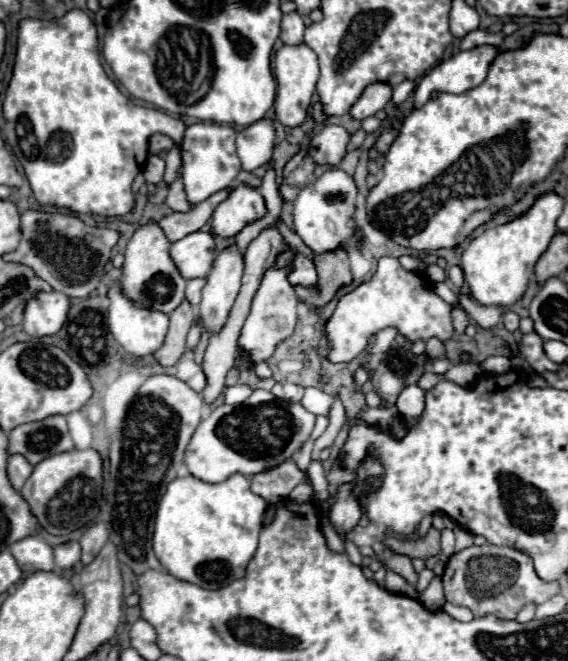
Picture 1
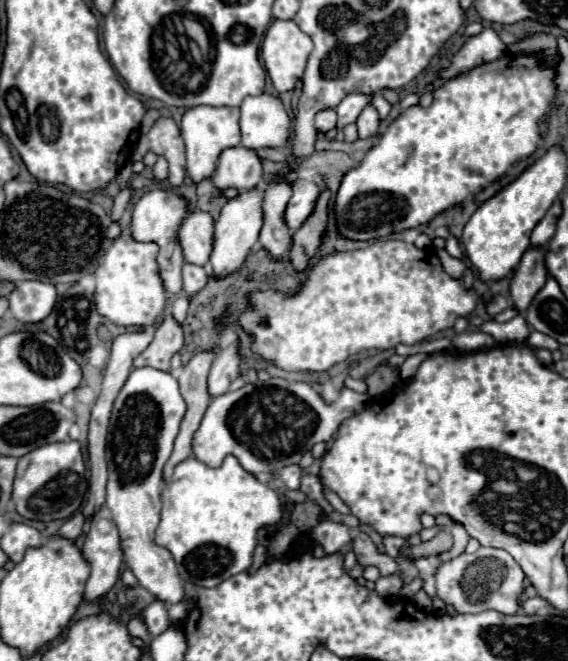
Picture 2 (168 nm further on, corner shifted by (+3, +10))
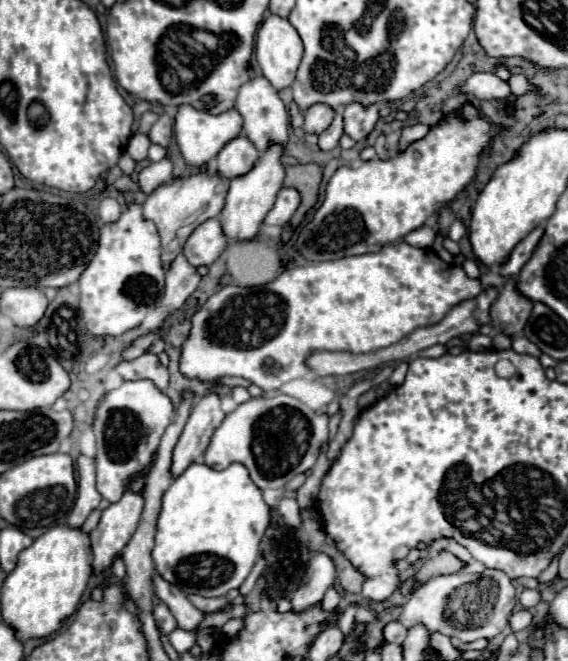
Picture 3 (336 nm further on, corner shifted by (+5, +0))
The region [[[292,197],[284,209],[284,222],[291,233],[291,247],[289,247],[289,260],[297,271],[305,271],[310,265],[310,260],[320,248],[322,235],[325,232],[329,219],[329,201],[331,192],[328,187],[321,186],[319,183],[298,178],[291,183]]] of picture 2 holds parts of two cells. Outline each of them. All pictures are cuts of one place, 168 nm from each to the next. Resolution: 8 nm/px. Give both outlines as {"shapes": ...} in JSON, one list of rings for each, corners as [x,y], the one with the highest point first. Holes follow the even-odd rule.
{"shapes":[[[[298,178],[291,183],[292,197],[284,209],[284,222],[289,231],[296,231],[297,227],[312,214],[322,186],[313,181]]],[[[322,186],[320,195],[313,206],[312,214],[291,233],[291,247],[289,247],[289,260],[297,271],[305,271],[310,260],[320,248],[322,235],[325,232],[329,219],[329,201],[331,192],[328,187]]]]}

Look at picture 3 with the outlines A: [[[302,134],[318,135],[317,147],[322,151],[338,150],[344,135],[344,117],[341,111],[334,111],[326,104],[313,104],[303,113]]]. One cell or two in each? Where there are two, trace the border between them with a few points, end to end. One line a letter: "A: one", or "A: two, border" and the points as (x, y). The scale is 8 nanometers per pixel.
A: two, border (335, 111), (332, 121), (318, 135)

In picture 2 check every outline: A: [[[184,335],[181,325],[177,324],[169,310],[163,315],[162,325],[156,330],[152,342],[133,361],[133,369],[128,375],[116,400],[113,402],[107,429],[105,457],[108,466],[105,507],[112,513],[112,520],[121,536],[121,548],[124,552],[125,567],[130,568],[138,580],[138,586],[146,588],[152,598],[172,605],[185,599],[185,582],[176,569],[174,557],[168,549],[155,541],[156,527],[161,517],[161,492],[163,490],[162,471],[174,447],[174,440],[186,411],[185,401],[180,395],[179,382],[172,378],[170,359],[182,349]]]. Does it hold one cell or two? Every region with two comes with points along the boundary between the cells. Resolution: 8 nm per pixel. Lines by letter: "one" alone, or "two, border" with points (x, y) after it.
A: two, border (133, 367), (149, 366), (171, 372)

